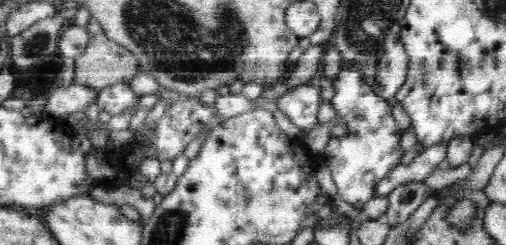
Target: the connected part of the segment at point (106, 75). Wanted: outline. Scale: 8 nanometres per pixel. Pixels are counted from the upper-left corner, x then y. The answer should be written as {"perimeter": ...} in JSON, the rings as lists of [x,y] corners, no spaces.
{"perimeter":[[[91,19],[88,24],[90,41],[84,53],[75,57],[75,77],[76,84],[92,87],[92,89],[102,91],[104,88],[110,88],[111,85],[123,83],[130,80],[139,73],[139,61],[129,49],[118,45],[115,41],[108,39],[108,36],[102,31],[100,23],[96,19]]]}

